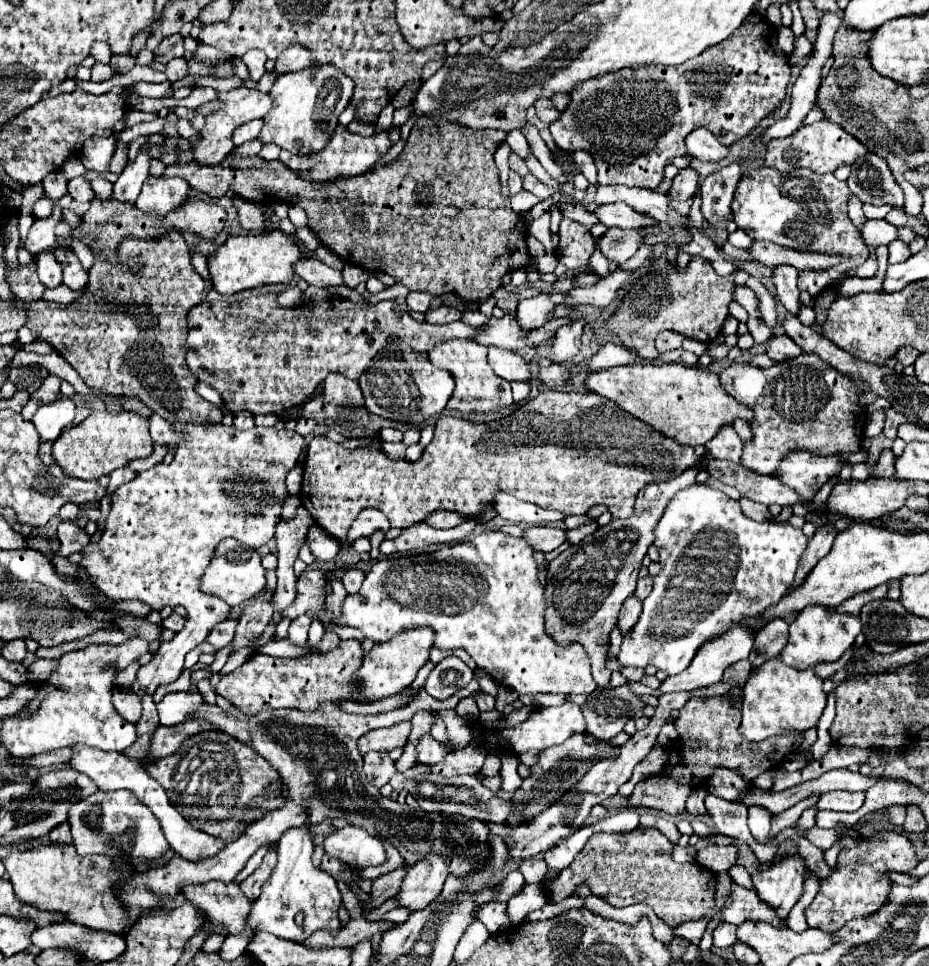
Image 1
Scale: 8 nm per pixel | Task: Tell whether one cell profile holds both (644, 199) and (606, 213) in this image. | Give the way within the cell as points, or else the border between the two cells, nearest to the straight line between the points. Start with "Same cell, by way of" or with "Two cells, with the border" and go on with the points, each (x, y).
Two cells, with the border (597, 187), (595, 197), (597, 203), (612, 204), (612, 202), (617, 201), (625, 202), (634, 210), (647, 214), (660, 222)

